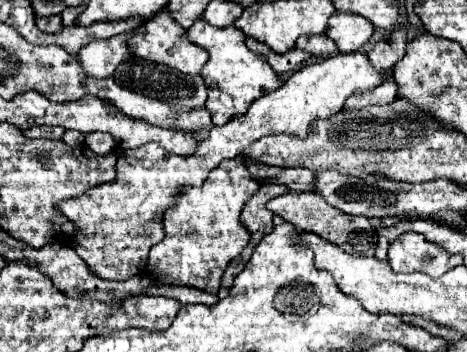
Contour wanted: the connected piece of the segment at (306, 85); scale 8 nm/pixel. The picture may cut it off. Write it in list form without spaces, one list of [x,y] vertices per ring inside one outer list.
[[[366,52],[336,54],[294,72],[280,88],[258,98],[244,116],[234,116],[228,124],[214,126],[192,156],[166,156],[158,144],[144,144],[136,150],[118,152],[114,184],[102,184],[88,190],[84,196],[60,202],[60,212],[78,226],[74,250],[88,264],[90,272],[100,278],[128,280],[142,274],[150,248],[164,238],[162,214],[178,202],[176,196],[180,190],[200,186],[210,170],[224,160],[240,156],[248,144],[262,136],[288,132],[304,138],[308,126],[316,118],[328,118],[340,112],[348,96],[368,92],[388,76],[390,72],[380,72],[372,66]]]

